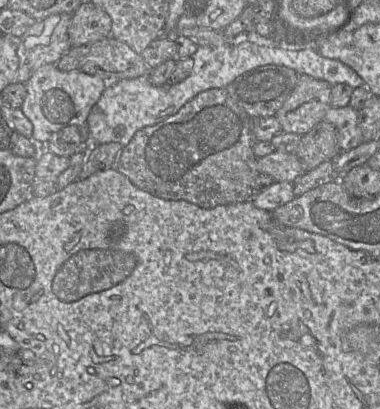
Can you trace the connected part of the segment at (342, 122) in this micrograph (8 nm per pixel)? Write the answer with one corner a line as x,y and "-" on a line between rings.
350,105
329,108
323,121
335,127
337,144
341,152
351,150
363,143
363,136
358,125
358,111

